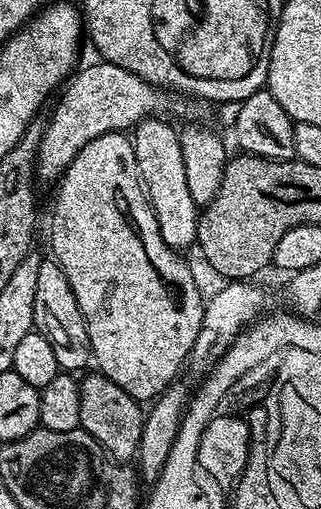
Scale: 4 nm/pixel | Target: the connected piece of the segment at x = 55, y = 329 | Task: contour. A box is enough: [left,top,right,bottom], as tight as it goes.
[33,258,93,374]

